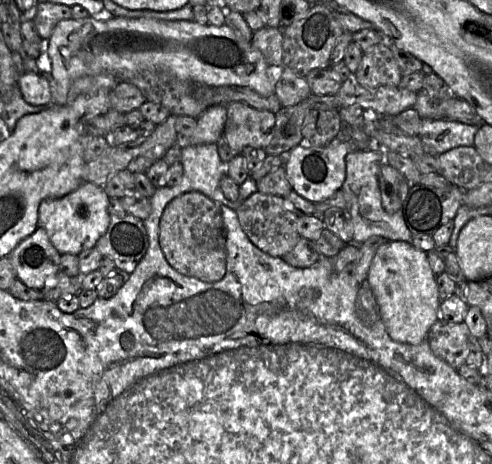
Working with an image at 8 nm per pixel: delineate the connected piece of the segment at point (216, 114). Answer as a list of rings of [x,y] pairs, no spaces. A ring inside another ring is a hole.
[[[226,105],[205,110],[198,118],[191,134],[177,134],[175,145],[183,148],[203,144],[216,144],[222,137],[227,117]]]

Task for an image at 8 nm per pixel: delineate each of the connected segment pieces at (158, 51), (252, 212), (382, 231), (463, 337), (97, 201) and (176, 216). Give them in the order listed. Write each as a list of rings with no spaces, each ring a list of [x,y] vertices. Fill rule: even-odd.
[[[92,16],[83,19],[62,20],[55,26],[48,39],[47,52],[52,63],[52,76],[62,97],[67,97],[74,79],[97,74],[111,74],[117,80],[133,77],[145,68],[165,68],[176,77],[192,80],[208,86],[244,86],[264,97],[275,95],[279,68],[269,65],[262,53],[249,41],[238,37],[227,25],[200,25],[192,21],[162,21],[145,18],[113,16],[108,20],[96,20]]]
[[[255,192],[236,210],[241,228],[249,240],[261,251],[273,257],[284,257],[299,239],[298,216],[292,211],[284,197]]]
[[[352,151],[345,157],[346,177],[341,188],[347,202],[347,211],[353,224],[353,239],[348,244],[359,246],[374,236],[389,241],[411,242],[413,235],[409,231],[401,209],[395,213],[387,213],[381,203],[378,173],[384,156],[381,151]]]
[[[438,319],[428,331],[426,342],[435,356],[458,369],[465,365],[470,336],[464,322],[448,323]]]
[[[84,182],[62,198],[43,200],[38,209],[38,225],[46,231],[60,254],[78,255],[94,248],[106,232],[111,220],[108,212],[109,199],[104,188]]]
[[[191,191],[174,198],[159,222],[159,244],[169,265],[182,275],[212,283],[226,273],[226,237],[220,206],[206,195]]]

